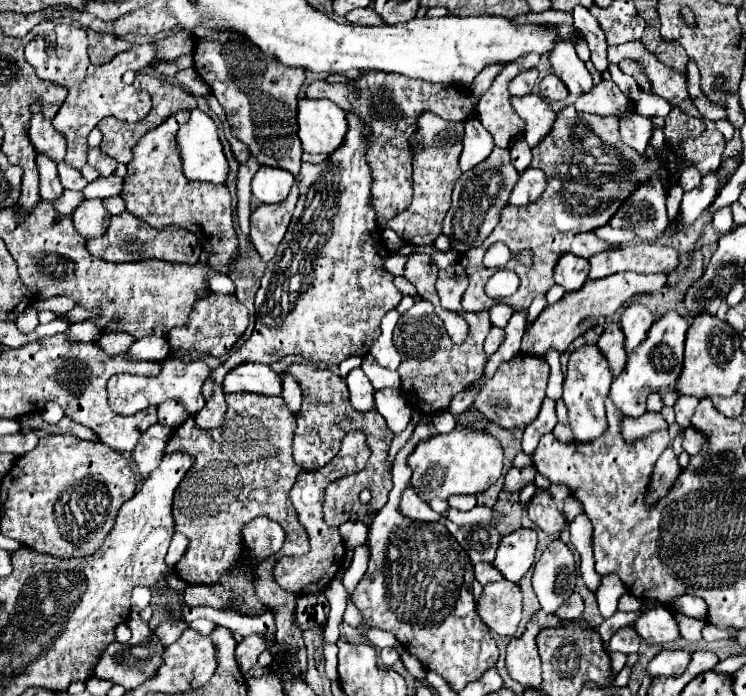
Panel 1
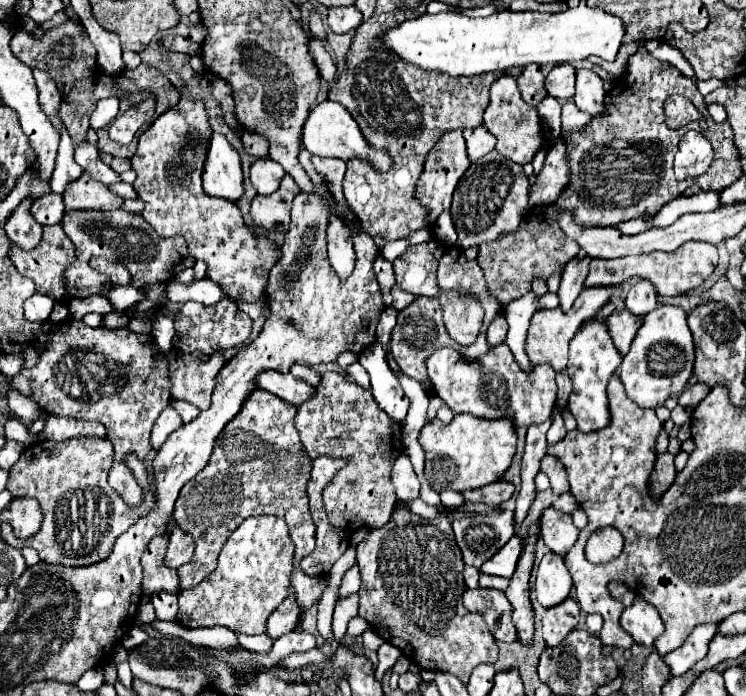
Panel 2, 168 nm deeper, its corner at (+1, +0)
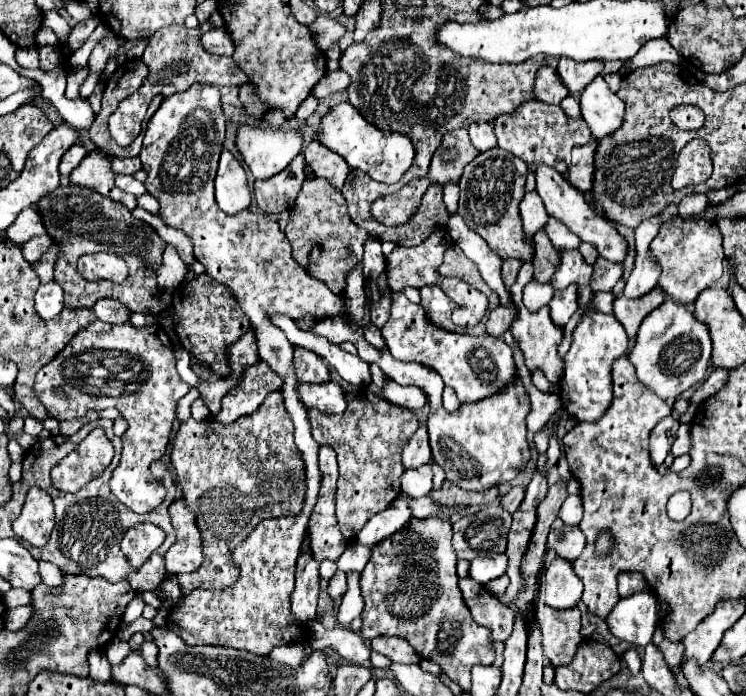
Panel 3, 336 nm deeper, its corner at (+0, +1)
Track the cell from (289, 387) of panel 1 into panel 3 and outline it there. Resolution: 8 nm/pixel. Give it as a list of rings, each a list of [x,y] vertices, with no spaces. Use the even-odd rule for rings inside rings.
[[[294,347],[294,367],[296,377],[302,383],[326,383],[330,381],[330,371],[326,363],[312,351],[304,347]]]

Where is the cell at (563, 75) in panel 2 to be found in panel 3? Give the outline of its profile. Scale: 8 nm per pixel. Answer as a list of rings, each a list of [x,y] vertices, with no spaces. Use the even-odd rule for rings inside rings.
[[[560,59],[556,69],[570,95],[582,91],[600,71],[602,63],[572,63],[572,59]]]

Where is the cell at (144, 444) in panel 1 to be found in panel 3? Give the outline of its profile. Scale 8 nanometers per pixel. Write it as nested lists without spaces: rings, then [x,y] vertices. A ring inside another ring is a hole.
[[[192,387],[192,389],[178,401],[178,405],[176,405],[176,421],[186,423],[186,421],[190,419],[190,405],[192,405],[192,401],[196,401],[196,399],[198,399],[198,391]]]

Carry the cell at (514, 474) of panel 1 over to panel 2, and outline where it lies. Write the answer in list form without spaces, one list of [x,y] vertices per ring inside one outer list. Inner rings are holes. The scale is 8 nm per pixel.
[[[499,480],[493,484],[487,484],[485,488],[477,488],[477,490],[463,490],[463,498],[469,502],[485,502],[489,506],[499,506],[501,502],[509,500],[515,492],[515,486],[511,482]]]

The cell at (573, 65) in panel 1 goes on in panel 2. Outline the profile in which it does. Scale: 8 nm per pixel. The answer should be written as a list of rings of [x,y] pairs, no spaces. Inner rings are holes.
[[[577,70],[577,92],[573,96],[573,102],[579,110],[591,114],[593,118],[605,116],[607,104],[605,104],[605,88],[603,80],[591,72],[591,70]]]

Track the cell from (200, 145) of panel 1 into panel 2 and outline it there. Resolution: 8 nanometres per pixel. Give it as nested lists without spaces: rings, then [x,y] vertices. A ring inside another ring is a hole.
[[[217,132],[211,136],[203,172],[203,188],[209,196],[229,202],[237,202],[243,196],[241,158],[227,138]]]

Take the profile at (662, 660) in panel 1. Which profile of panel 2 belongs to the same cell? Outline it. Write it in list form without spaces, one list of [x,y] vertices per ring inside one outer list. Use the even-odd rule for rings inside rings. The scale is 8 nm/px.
[[[701,624],[697,626],[691,636],[673,652],[669,652],[663,660],[671,668],[673,676],[685,674],[691,666],[695,666],[701,658],[707,656],[709,642],[717,634],[719,624]]]

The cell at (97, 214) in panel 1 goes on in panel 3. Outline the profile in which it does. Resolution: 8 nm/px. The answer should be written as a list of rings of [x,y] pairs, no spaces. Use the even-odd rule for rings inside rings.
[[[100,149],[88,153],[82,159],[82,163],[70,173],[70,183],[80,185],[80,187],[88,187],[112,201],[122,203],[130,211],[136,207],[134,195],[124,193],[114,187],[114,173],[110,169],[110,161],[106,159],[106,155]]]

